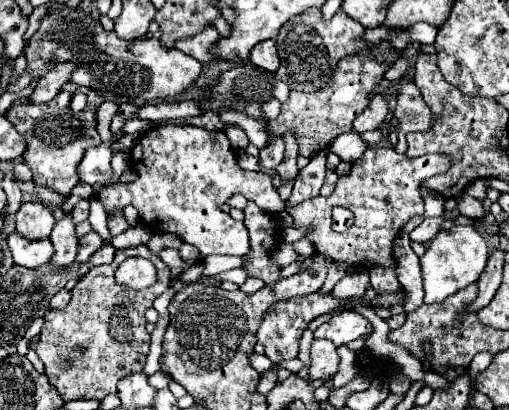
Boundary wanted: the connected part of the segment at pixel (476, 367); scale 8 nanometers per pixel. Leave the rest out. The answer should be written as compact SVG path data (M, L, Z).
M489 352L478 353L472 360L468 367L468 374L472 380L472 392L476 391L474 384L476 381L476 374L484 371L490 365L493 355Z

